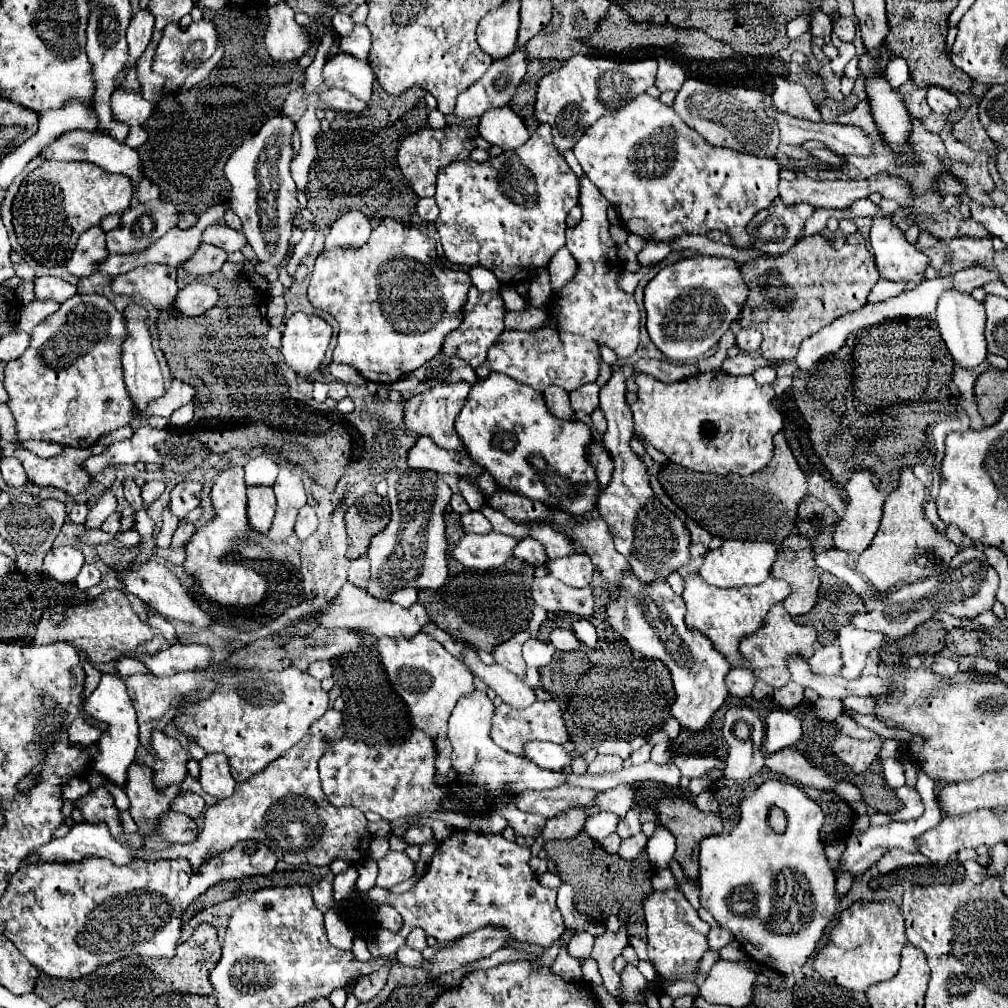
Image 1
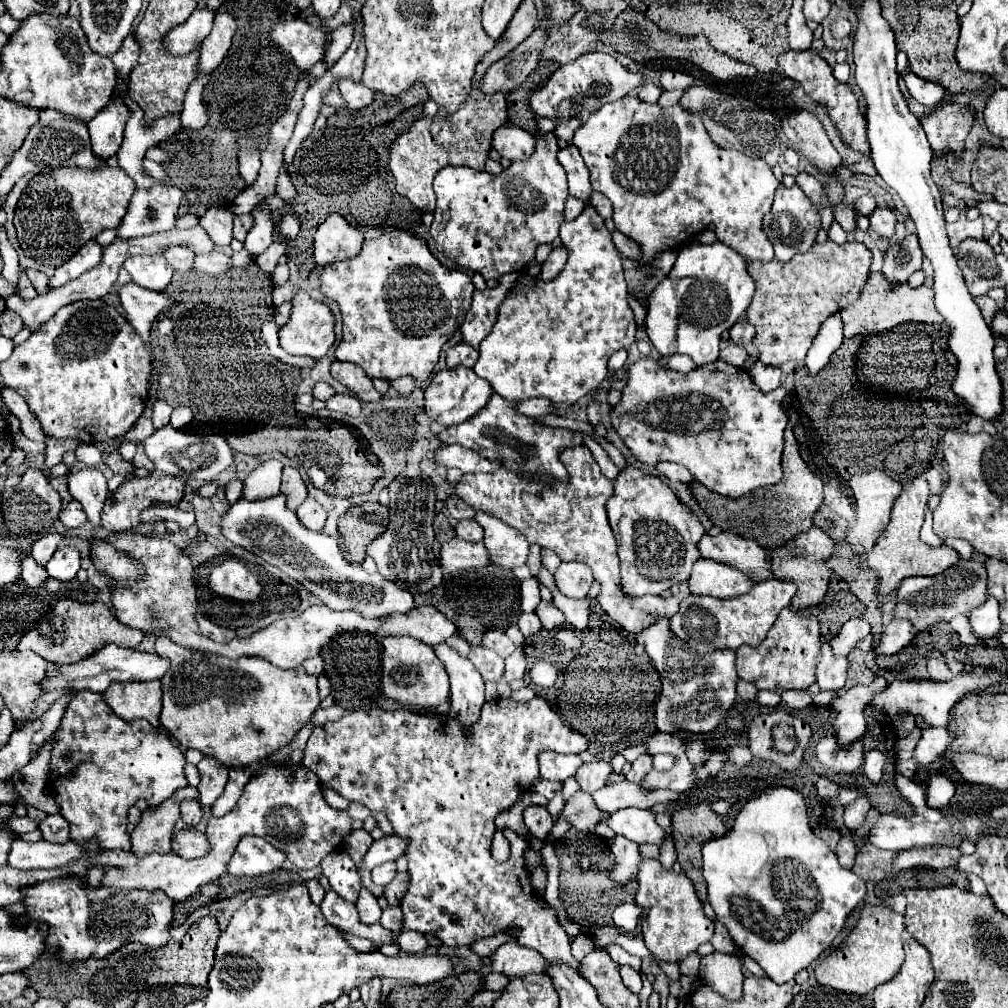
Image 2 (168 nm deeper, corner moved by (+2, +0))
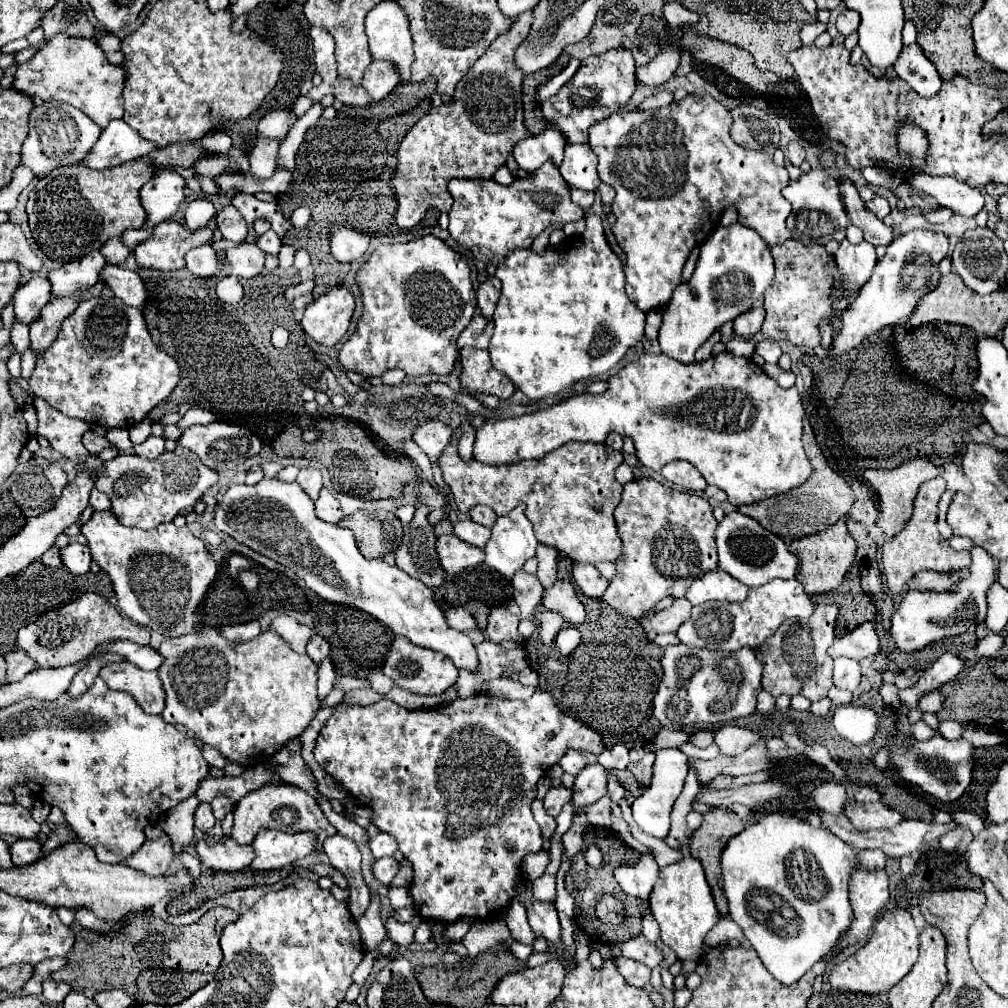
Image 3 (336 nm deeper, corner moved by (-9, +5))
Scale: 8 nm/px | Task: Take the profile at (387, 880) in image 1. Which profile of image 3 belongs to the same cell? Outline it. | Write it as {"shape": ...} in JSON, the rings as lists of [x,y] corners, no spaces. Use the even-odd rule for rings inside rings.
{"shape":[[[394,857],[376,859],[374,865],[372,865],[372,873],[374,873],[374,877],[376,877],[382,885],[390,885],[392,879],[394,879],[394,875],[398,873],[398,869],[400,869],[400,865],[398,865],[398,861],[396,861]]]}

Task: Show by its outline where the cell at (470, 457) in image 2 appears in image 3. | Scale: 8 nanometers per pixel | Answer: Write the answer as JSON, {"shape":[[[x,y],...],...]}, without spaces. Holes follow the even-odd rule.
{"shape":[[[724,351],[702,363],[686,365],[670,359],[664,353],[646,353],[640,359],[628,363],[620,373],[612,375],[608,385],[610,389],[602,395],[584,393],[530,415],[486,421],[476,431],[474,459],[486,465],[510,465],[524,459],[542,459],[546,453],[568,441],[604,443],[608,433],[616,431],[622,437],[632,437],[636,445],[636,457],[642,465],[660,471],[670,461],[690,461],[698,467],[708,485],[716,485],[726,491],[732,505],[748,505],[778,493],[786,493],[794,487],[800,487],[812,471],[800,441],[804,407],[798,389],[778,387],[776,381],[772,381],[748,357],[736,357]]]}

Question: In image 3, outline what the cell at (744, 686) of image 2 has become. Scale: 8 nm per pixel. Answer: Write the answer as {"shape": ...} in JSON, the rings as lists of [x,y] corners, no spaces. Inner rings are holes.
{"shape":[[[760,691],[760,695],[758,695],[758,711],[760,713],[770,713],[774,709],[774,697],[772,695],[768,695],[768,691]]]}

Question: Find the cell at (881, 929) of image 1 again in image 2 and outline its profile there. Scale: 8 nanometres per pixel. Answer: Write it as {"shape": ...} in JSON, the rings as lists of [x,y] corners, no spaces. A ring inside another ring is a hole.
{"shape":[[[865,906],[861,910],[861,916],[859,916],[853,932],[839,946],[839,950],[829,954],[815,968],[817,982],[821,986],[831,986],[831,988],[847,992],[847,994],[869,994],[879,984],[891,980],[899,972],[899,968],[905,960],[905,950],[903,950],[903,940],[901,940],[903,930],[905,930],[903,916],[895,914],[891,908]]]}

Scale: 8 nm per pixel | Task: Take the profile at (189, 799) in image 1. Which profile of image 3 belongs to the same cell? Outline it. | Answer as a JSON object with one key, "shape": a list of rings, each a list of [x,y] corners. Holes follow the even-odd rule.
{"shape":[[[200,803],[196,813],[194,813],[194,823],[198,829],[202,829],[202,833],[208,833],[208,829],[212,829],[214,825],[214,815],[212,815],[212,809],[210,809],[210,803]]]}

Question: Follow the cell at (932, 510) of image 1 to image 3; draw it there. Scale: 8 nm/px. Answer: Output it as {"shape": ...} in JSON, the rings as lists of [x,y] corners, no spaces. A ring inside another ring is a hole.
{"shape":[[[974,545],[970,549],[972,553],[972,565],[970,565],[970,575],[960,581],[960,585],[954,591],[946,593],[932,593],[932,591],[914,591],[910,589],[898,611],[892,615],[892,627],[890,635],[896,643],[896,649],[904,653],[918,651],[926,647],[932,641],[952,637],[966,633],[972,623],[982,623],[986,617],[986,591],[994,581],[994,559],[984,551],[982,547]]]}

